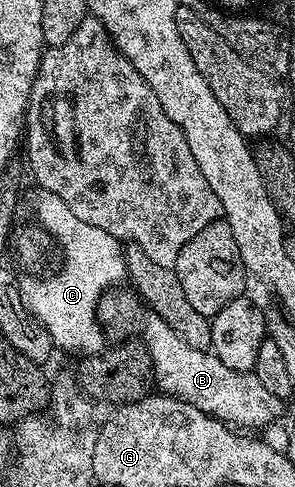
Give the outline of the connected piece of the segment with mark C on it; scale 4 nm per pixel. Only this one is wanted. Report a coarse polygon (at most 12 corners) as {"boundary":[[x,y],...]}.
{"boundary":[[36,192],[63,268],[22,280],[56,348],[95,355],[104,291],[128,278],[124,244]]}

